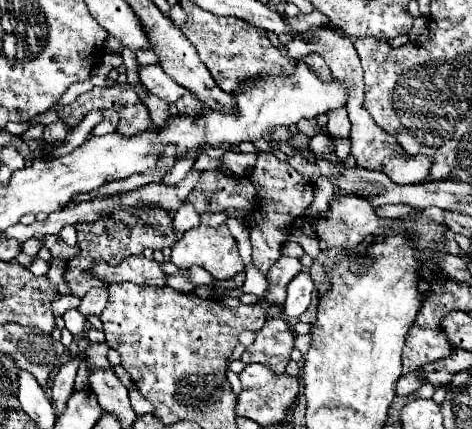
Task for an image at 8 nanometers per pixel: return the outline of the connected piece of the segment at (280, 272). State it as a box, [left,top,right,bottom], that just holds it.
[266,257,302,305]

